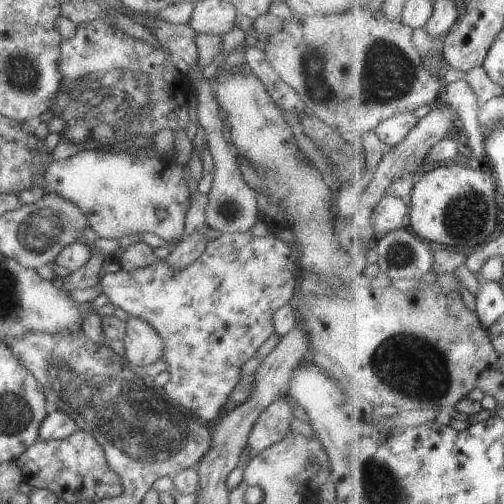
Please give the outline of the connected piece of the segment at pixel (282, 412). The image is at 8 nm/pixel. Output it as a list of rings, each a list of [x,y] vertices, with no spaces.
[[[281,395],[258,415],[246,441],[248,460],[290,432],[289,425],[294,418],[290,405],[290,400]]]

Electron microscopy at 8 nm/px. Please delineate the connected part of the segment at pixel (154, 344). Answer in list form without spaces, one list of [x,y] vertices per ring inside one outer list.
[[[127,315],[124,326],[124,358],[131,365],[147,366],[161,358],[163,340],[147,322]]]

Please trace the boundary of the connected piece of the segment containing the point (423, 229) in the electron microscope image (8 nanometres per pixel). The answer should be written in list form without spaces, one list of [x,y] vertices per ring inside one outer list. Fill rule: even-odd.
[[[447,164],[425,174],[420,174],[416,188],[409,201],[410,214],[408,227],[418,236],[427,241],[445,244],[454,249],[471,251],[479,248],[499,232],[499,214],[497,216],[497,200],[495,191],[497,184],[495,176],[473,164]]]

